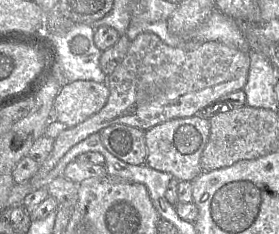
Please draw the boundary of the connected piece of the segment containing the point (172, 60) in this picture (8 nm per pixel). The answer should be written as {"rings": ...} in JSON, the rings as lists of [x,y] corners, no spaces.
{"rings":[[[153,33],[138,35],[130,41],[127,54],[118,67],[106,76],[109,97],[104,107],[54,139],[52,152],[40,164],[33,179],[44,178],[73,146],[108,126],[125,124],[147,131],[171,119],[194,116],[218,98],[243,90],[249,67],[248,52],[221,42],[185,42],[185,46],[172,47]]]}

